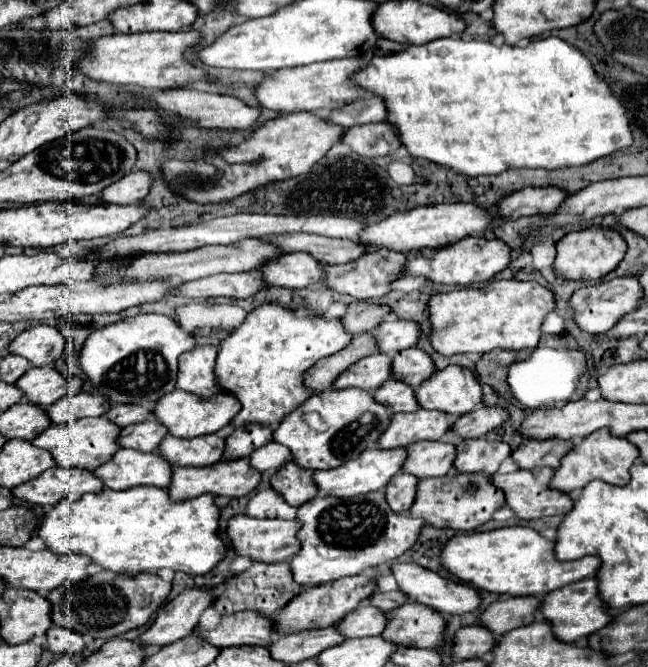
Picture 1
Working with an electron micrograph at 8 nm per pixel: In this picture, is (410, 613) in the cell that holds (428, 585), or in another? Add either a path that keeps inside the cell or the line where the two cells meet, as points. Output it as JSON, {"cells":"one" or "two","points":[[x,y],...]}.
{"cells":"two","points":[[410,600],[425,604],[448,618]]}

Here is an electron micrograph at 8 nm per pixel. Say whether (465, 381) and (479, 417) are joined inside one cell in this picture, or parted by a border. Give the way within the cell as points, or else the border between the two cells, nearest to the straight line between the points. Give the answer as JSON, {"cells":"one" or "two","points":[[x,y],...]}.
{"cells":"two","points":[[454,420],[464,414],[468,414],[477,405],[483,403]]}

